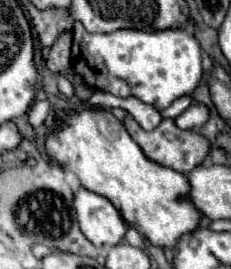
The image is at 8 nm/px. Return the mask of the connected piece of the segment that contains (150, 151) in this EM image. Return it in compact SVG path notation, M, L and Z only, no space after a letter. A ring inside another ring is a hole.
M125 115L125 121L123 123L125 123L129 135L139 143L139 147L143 149L143 153L149 159L153 159L155 163L159 163L163 167L171 167L171 169L175 169L179 173L191 171L193 167L201 165L207 159L209 151L211 151L211 145L207 141L207 137L203 137L197 131L183 131L183 129L179 129L173 119L163 119L153 131L143 131L139 127L139 123L131 115ZM175 139L179 139L179 141L175 141Z

